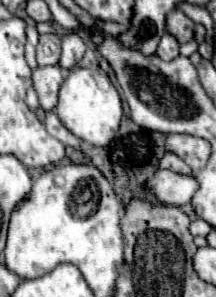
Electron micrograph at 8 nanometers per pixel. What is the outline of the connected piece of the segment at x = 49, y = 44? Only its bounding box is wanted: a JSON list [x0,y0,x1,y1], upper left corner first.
[36,34,60,66]

